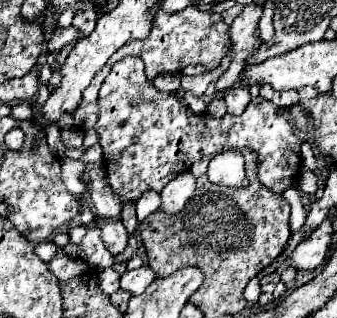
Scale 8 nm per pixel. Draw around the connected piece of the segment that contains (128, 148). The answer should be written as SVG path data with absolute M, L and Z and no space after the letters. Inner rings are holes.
M125 57L117 61L107 75L107 79L101 85L99 91L99 121L95 125L95 131L99 135L99 143L103 147L105 167L109 173L109 185L119 195L121 203L137 201L145 191L161 191L171 179L175 179L179 173L189 171L189 167L209 155L219 153L219 149L233 149L233 147L249 147L255 153L259 153L259 181L273 193L283 193L287 187L297 185L297 177L301 173L301 145L309 139L311 131L311 119L305 107L293 105L287 109L287 113L279 113L279 107L263 97L255 97L249 107L243 111L241 117L225 113L223 117L213 117L209 113L193 113L187 109L175 93L161 93L157 91L145 77L143 61L141 57Z

